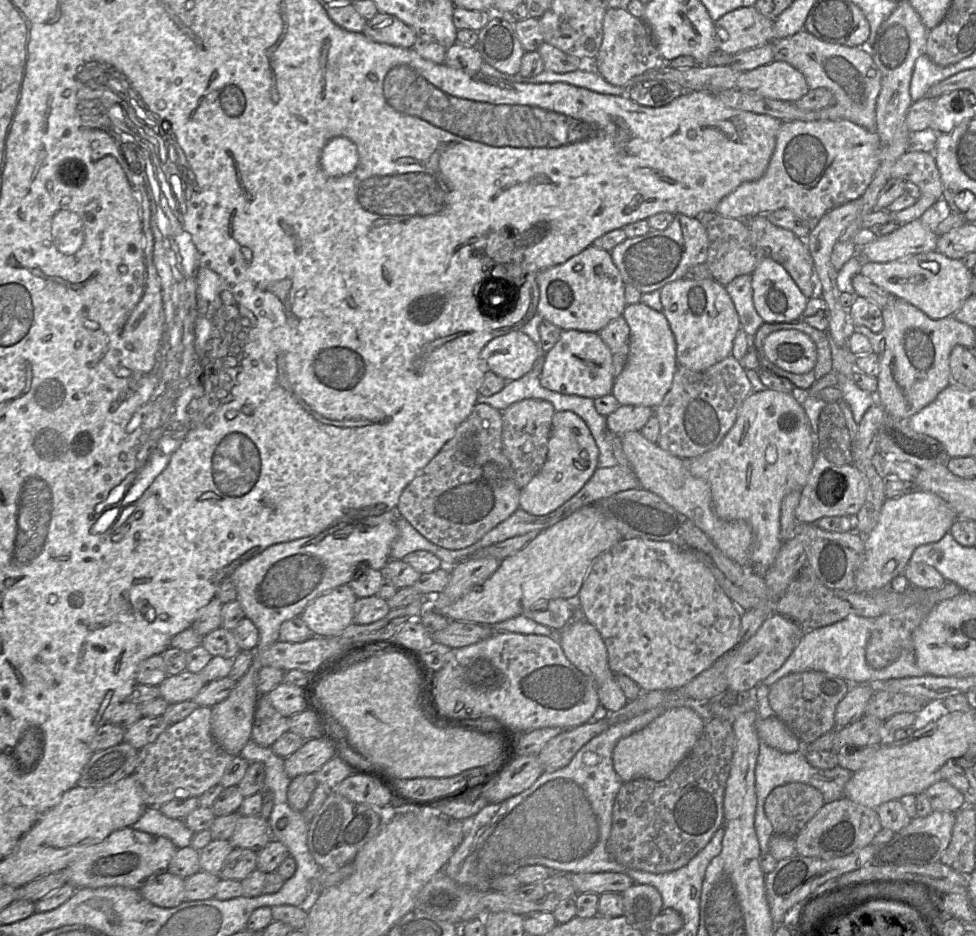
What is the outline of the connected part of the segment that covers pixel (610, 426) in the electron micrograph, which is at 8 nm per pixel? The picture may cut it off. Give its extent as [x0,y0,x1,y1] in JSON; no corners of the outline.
[606,405,655,436]

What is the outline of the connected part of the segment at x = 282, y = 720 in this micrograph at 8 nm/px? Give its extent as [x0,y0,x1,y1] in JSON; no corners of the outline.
[251,695,289,747]

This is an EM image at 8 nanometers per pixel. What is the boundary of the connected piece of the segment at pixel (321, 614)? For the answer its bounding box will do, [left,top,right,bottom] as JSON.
[300,584,356,637]

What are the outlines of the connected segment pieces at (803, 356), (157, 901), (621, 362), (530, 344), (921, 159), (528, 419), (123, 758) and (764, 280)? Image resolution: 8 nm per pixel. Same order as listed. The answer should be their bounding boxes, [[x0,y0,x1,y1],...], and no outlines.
[[763,330,817,374],[139,871,186,908],[599,315,630,378],[480,330,540,381],[890,149,943,224],[501,398,555,489],[76,741,139,788],[752,258,808,322]]

